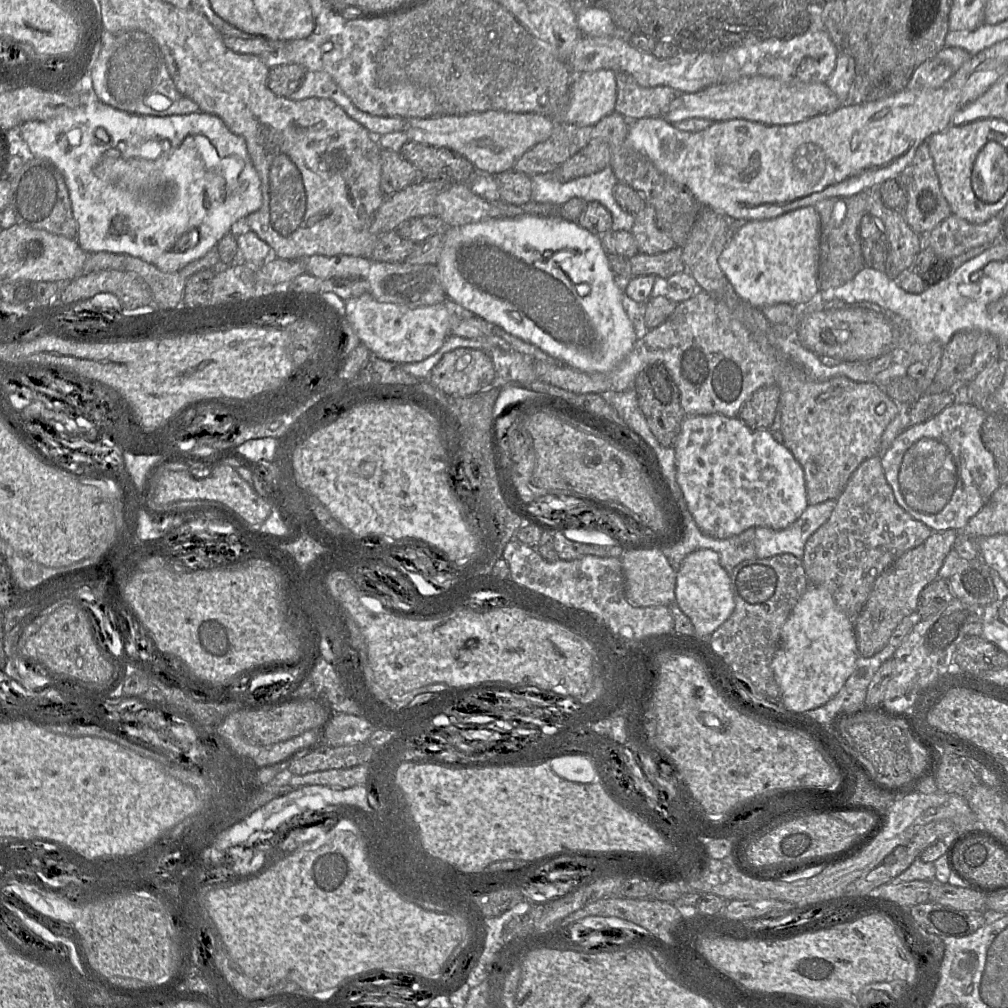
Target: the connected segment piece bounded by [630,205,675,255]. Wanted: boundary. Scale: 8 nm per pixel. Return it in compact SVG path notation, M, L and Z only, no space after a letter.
M647 205L635 215L630 232L636 240L639 253L655 255L675 247L673 239L658 226L652 206Z

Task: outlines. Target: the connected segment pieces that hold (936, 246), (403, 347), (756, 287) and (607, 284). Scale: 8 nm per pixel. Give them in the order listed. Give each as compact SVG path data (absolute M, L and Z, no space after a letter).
M953 214L923 237L923 245L930 247L937 258L951 260L969 250L986 244L994 245L1000 231L1000 215L984 223L972 224Z
M371 296L345 301L345 322L374 357L396 364L422 361L438 351L451 335L451 314L443 304L407 307L379 302Z
M814 206L786 212L775 218L747 221L730 238L718 264L737 295L755 308L784 303L797 305L817 296L819 289L820 219Z
M522 216L518 218L494 218L462 226L446 227L443 230L443 248L437 262L441 284L446 297L464 309L481 317L494 328L501 328L523 341L539 347L560 364L583 372L609 372L613 370L632 350L638 339L637 333L623 307L623 293L615 282L615 276L607 261L608 254L596 236L580 227L575 221L555 217Z

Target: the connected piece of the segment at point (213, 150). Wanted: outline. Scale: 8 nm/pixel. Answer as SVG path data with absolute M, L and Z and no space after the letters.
M90 98L84 105L62 113L51 120L27 121L19 126L19 134L27 143L34 158L48 159L62 173L68 188L73 216L78 225L77 242L87 253L106 251L129 254L153 264L164 272L178 272L189 263L196 261L230 232L231 226L241 218L258 211L263 203L260 177L252 164L246 141L233 133L224 121L210 113L198 111L190 114L154 116L129 114Z

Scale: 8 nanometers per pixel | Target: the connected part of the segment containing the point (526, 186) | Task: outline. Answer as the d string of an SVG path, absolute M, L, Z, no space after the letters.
M511 170L496 174L494 178L500 201L522 205L532 200L532 179L530 176Z

